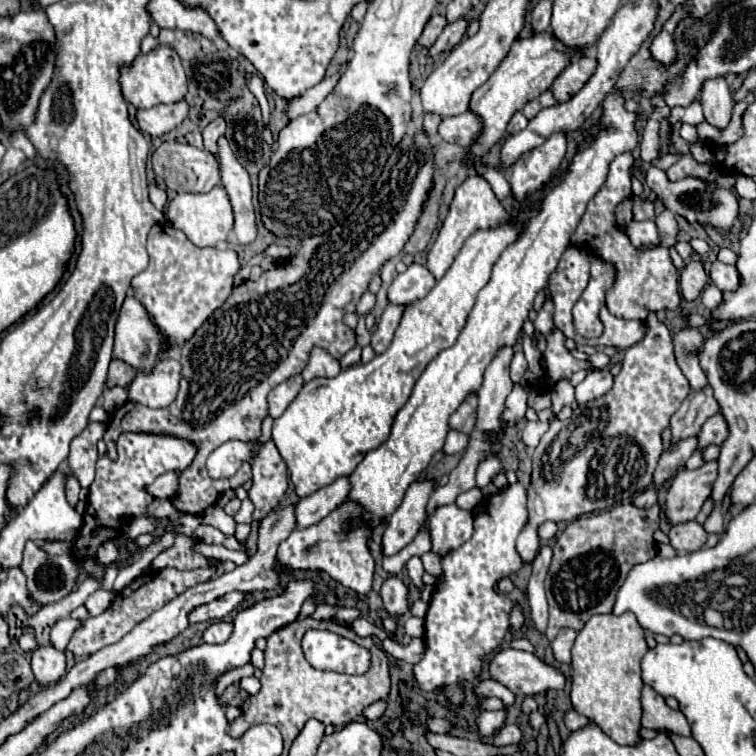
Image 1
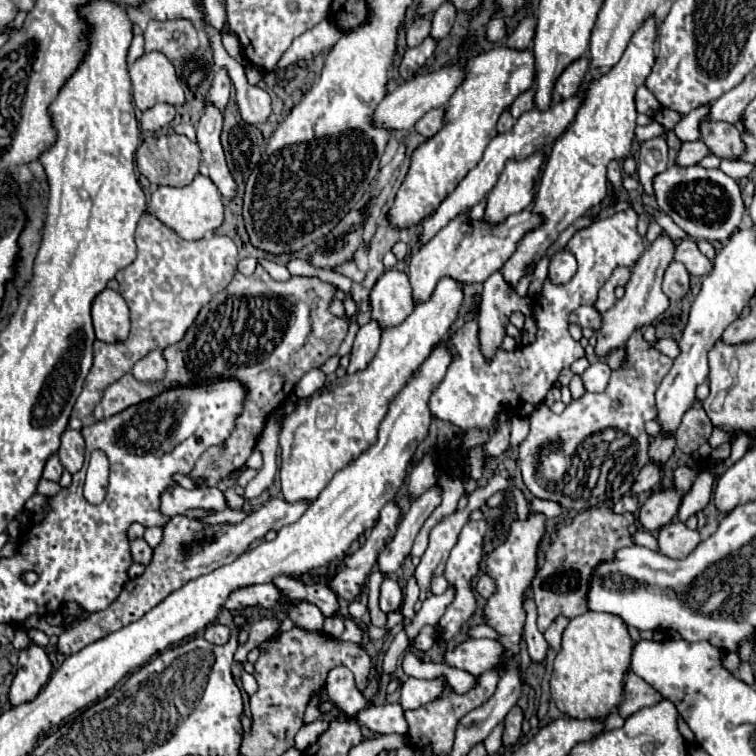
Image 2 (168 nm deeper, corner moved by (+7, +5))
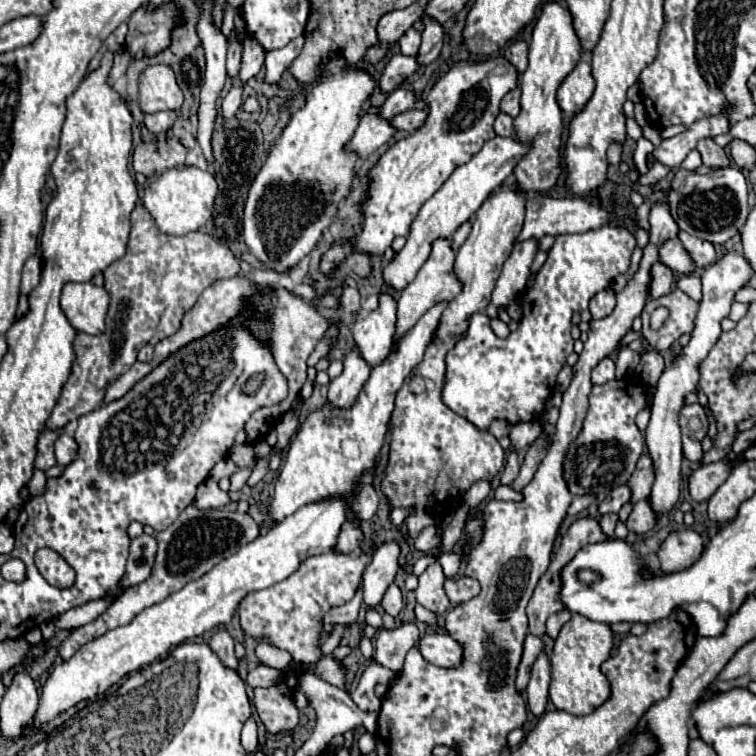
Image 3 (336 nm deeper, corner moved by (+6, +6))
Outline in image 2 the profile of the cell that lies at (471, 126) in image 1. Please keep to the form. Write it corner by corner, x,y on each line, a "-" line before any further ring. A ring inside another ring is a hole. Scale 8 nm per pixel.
431,109
415,123
413,129
423,137
433,137
441,129
441,119
443,119
443,109

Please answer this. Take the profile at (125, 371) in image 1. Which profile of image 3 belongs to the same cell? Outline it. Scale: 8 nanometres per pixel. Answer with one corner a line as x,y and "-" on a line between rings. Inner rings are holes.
142,202
136,204
130,222
132,232
126,256
104,270
104,286
112,298
106,330
100,336
90,336
86,332
76,334
74,350
78,358
72,366
72,376
62,388
60,400
48,420
48,428
52,430
66,426
102,404
106,394
104,390
136,362
138,350
150,342
164,310
172,298
176,300
178,292
180,308
186,312
194,308
206,286
212,286
224,278
234,278
240,272
240,264
228,246
222,246
204,232
190,232
186,236
170,236
160,232

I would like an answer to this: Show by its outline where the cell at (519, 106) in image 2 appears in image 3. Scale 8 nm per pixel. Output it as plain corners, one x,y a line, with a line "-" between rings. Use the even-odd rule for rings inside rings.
520,88
510,90
510,92
502,98
500,110
506,112
506,114
510,114
512,118
516,118
516,116
520,114

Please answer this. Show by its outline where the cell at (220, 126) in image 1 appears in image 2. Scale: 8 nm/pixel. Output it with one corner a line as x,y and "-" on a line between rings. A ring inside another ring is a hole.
219,69
215,79
213,79
213,85
209,89
209,97
207,99
213,99
213,103
217,103
217,107
221,107
221,111
223,111
227,101
229,101
229,91
231,91
229,73
227,73
227,69

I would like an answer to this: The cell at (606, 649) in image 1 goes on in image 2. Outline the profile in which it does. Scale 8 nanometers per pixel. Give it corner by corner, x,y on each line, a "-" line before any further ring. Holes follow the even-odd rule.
587,611
573,617
563,631
561,651
553,663
551,697
557,709
575,719
607,717
623,699
623,679
631,667
631,649
633,641
627,625
617,615

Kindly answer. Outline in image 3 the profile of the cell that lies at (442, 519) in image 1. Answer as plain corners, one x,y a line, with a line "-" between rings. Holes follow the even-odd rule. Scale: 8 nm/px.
436,556
436,562
430,564
424,574
418,578
418,588
416,588
416,600
418,604
422,604
424,608
436,612
436,614
442,614
448,610
450,606
450,600
448,596
444,594
444,572
442,572
442,566
438,562
438,556

